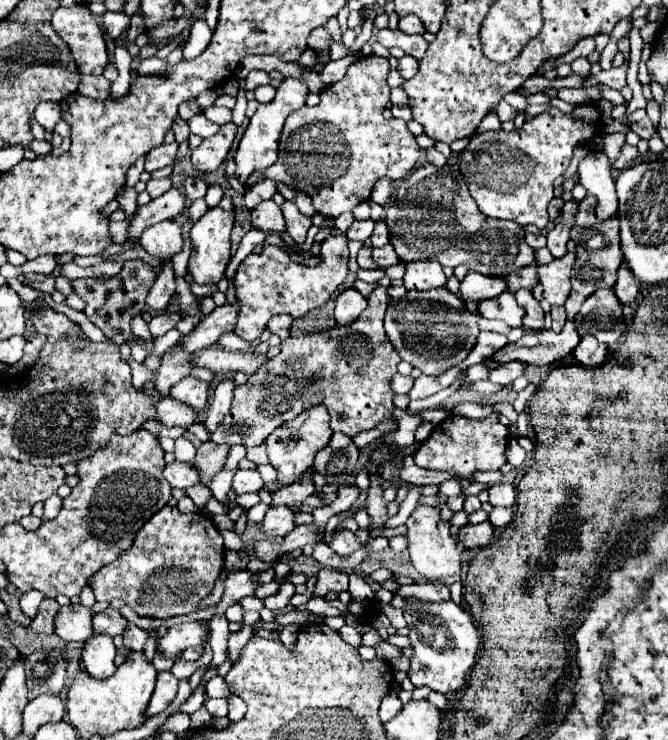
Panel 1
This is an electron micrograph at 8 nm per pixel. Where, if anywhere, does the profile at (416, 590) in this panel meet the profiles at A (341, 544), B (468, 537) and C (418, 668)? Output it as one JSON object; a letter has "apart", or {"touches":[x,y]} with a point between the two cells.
{"A":"apart","B":"apart","C":{"touches":[426,600]}}

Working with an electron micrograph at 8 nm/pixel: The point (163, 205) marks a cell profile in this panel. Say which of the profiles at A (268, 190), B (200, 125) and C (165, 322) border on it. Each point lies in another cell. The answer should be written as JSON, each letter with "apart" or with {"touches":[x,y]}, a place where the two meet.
{"A":"apart","B":"apart","C":"apart"}

